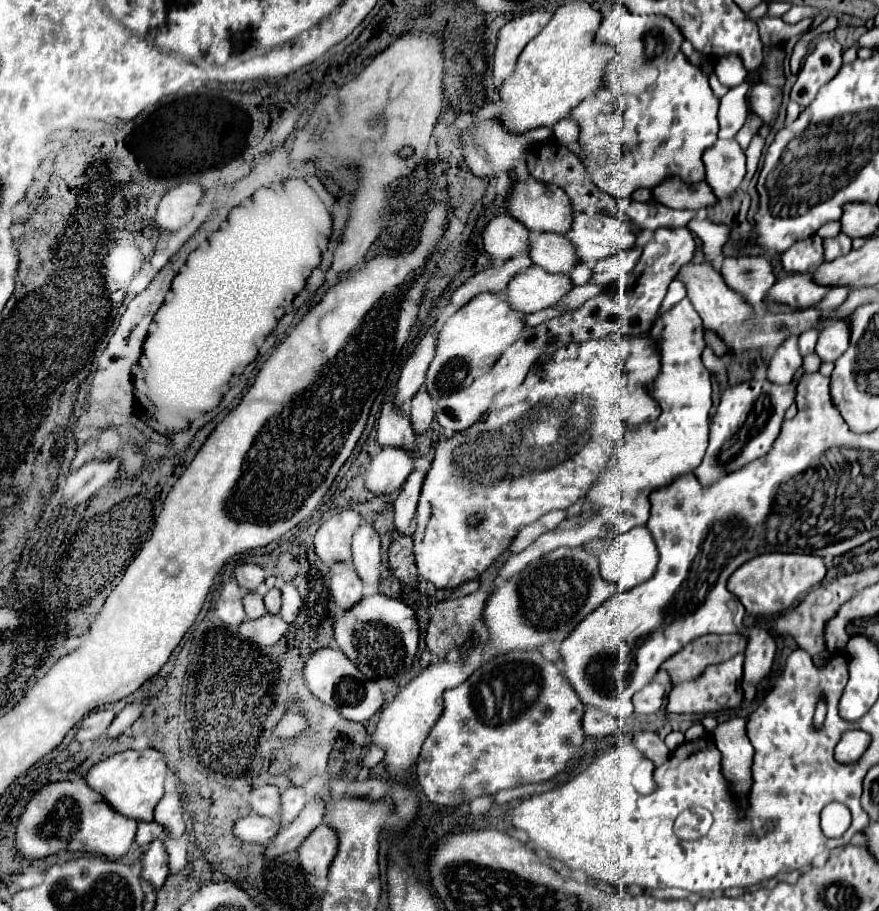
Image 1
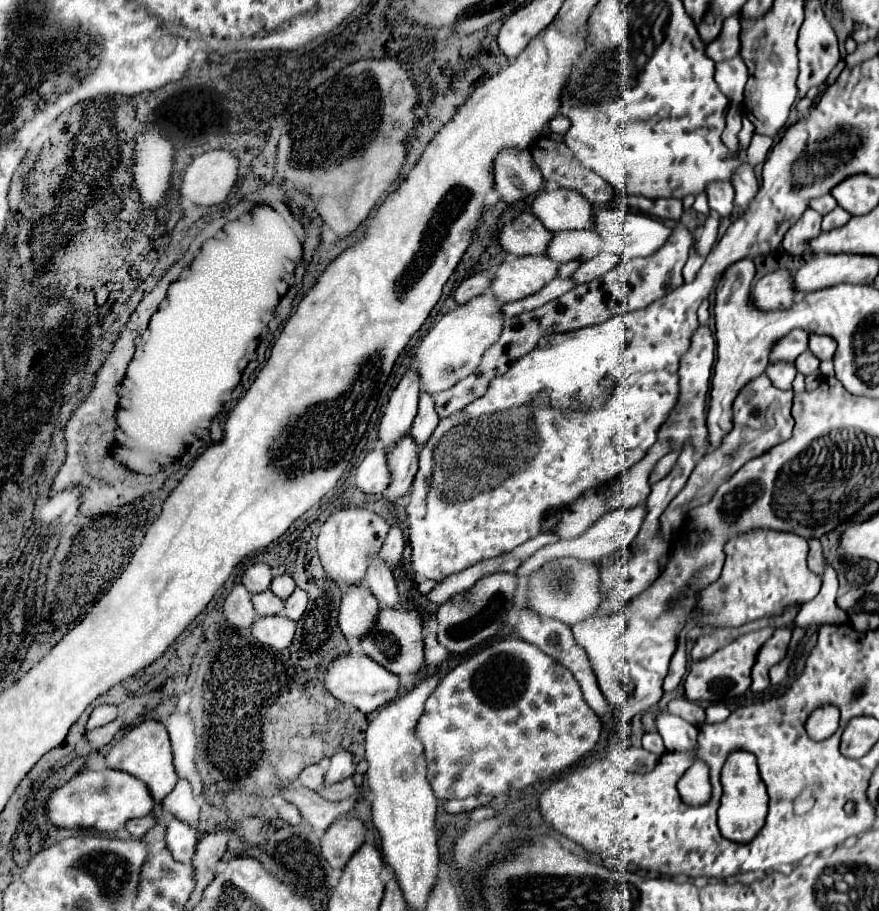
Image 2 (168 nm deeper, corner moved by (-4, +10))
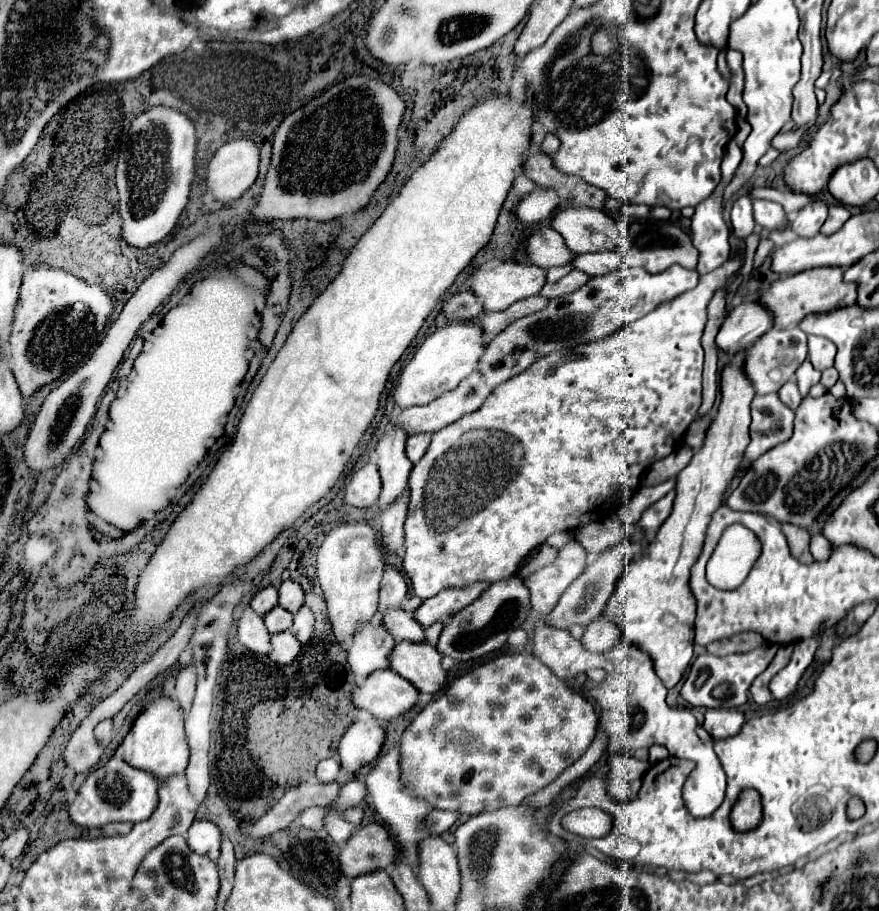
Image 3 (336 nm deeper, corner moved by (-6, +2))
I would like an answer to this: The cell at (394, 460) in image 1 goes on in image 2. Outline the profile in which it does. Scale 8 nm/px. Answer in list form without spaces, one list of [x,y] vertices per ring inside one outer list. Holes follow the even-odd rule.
[[[384,449],[370,451],[356,471],[356,487],[364,493],[384,493],[390,485],[390,467]]]

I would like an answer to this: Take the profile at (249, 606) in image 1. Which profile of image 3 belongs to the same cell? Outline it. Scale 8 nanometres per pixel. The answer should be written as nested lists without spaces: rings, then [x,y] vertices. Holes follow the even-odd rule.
[[[272,609],[270,613],[266,613],[264,617],[264,623],[266,623],[266,629],[270,633],[282,633],[282,631],[288,631],[292,627],[292,613],[288,613],[286,609]]]

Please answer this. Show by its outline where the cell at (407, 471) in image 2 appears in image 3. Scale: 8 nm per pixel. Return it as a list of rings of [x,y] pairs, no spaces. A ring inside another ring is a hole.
[[[408,495],[400,497],[400,501],[396,501],[396,505],[384,509],[380,521],[382,521],[382,547],[388,549],[388,553],[400,553],[402,545],[404,545],[404,519],[406,519],[406,511],[408,511]]]

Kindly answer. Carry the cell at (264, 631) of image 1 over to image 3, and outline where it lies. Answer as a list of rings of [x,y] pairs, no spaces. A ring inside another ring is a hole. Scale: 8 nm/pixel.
[[[290,631],[272,635],[272,653],[270,659],[278,665],[290,665],[300,653],[300,641]]]

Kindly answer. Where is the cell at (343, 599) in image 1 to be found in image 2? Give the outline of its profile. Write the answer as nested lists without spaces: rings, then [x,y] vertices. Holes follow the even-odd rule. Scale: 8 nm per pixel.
[[[362,583],[344,589],[338,615],[338,623],[344,637],[356,643],[362,635],[366,635],[370,631],[370,625],[374,625],[378,609],[378,599]]]

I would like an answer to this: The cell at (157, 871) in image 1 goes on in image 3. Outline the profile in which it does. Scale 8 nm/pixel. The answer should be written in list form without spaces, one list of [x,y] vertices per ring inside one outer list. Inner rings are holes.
[[[194,821],[188,831],[188,845],[192,845],[192,849],[198,853],[208,853],[212,861],[216,861],[220,855],[220,841],[222,831],[212,821]]]

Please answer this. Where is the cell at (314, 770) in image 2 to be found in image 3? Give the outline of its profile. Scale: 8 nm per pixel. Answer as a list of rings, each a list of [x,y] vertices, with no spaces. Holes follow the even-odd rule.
[[[324,759],[316,767],[316,777],[322,783],[332,783],[338,779],[338,775],[340,775],[340,761],[336,759]]]

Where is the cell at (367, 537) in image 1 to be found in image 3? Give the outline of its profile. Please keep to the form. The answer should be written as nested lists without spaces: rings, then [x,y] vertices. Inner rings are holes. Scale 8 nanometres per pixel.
[[[402,609],[386,611],[386,615],[384,615],[384,627],[394,637],[394,641],[412,641],[412,643],[422,643],[424,641],[422,627],[416,625],[412,615],[408,615]]]

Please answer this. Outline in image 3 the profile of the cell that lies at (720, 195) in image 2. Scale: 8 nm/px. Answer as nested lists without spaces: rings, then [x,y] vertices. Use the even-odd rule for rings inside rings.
[[[740,197],[732,211],[730,211],[730,223],[734,229],[734,235],[738,239],[746,239],[754,231],[754,215],[752,215],[752,199]]]

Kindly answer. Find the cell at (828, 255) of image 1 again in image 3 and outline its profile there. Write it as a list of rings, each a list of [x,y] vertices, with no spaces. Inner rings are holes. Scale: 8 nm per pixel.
[[[834,203],[834,205],[830,207],[828,219],[824,221],[820,233],[824,233],[824,235],[828,235],[828,233],[836,233],[836,229],[840,229],[840,225],[842,225],[848,217],[850,217],[850,211],[848,211],[844,205]]]

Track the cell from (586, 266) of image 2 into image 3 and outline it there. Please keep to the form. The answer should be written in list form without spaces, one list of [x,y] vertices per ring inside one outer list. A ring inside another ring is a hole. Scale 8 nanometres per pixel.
[[[572,269],[568,275],[564,275],[560,281],[556,281],[556,283],[546,283],[544,287],[542,287],[542,291],[540,291],[540,295],[542,297],[548,297],[548,299],[556,299],[556,297],[562,297],[562,295],[566,295],[566,293],[572,293],[572,291],[576,291],[580,285],[584,285],[584,283],[588,283],[588,275],[586,273],[580,273],[578,269]]]

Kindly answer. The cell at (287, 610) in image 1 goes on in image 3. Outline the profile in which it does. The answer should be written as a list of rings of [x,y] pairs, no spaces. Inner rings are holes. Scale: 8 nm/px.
[[[304,605],[304,609],[300,609],[300,613],[294,615],[294,625],[292,625],[290,631],[296,635],[296,639],[300,643],[308,643],[312,639],[314,615],[312,615],[312,611],[306,605]]]

